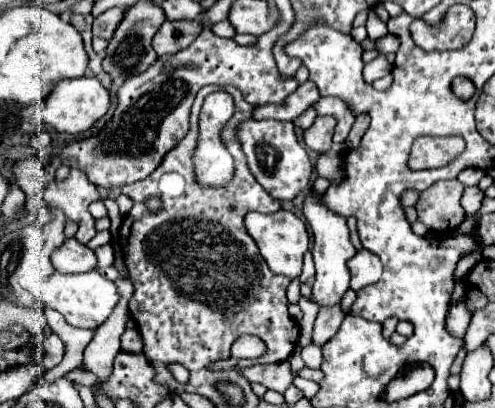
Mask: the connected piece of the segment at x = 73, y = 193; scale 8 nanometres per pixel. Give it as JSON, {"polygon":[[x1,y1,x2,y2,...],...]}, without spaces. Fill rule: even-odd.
{"polygon":[[71,169,69,179,63,183,51,181,43,189,43,199,49,207,59,207,67,219,75,221,79,225,79,231,75,233,75,239,81,245,87,245,95,237,95,219,89,213,89,203,99,199,99,191,93,183,87,181,85,173]]}

